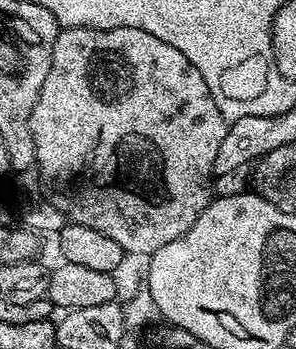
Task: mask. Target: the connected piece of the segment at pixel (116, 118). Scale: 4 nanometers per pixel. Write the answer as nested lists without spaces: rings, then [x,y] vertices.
[[[61,28],[55,38],[55,46],[51,54],[51,68],[43,78],[39,98],[35,98],[35,106],[31,110],[29,129],[31,138],[35,138],[36,167],[41,168],[41,176],[53,187],[55,203],[65,211],[72,223],[91,226],[100,230],[109,238],[119,242],[119,246],[127,254],[133,252],[142,258],[148,258],[167,242],[175,242],[203,214],[209,201],[214,199],[213,182],[215,173],[213,166],[223,144],[227,121],[225,115],[215,106],[215,98],[211,98],[211,90],[207,90],[207,82],[203,82],[203,74],[195,70],[195,66],[175,46],[163,42],[163,38],[155,38],[155,34],[147,34],[147,30],[138,28]]]

